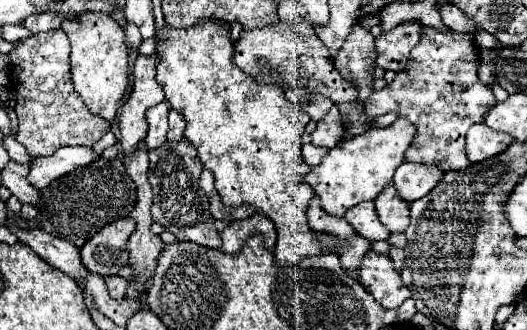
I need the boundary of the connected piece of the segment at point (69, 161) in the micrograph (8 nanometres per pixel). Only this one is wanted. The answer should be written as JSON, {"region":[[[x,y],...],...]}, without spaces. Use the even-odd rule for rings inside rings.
{"region":[[[63,147],[51,157],[31,157],[27,179],[37,189],[47,187],[53,179],[71,173],[77,167],[85,167],[95,161],[97,155],[91,147]]]}

